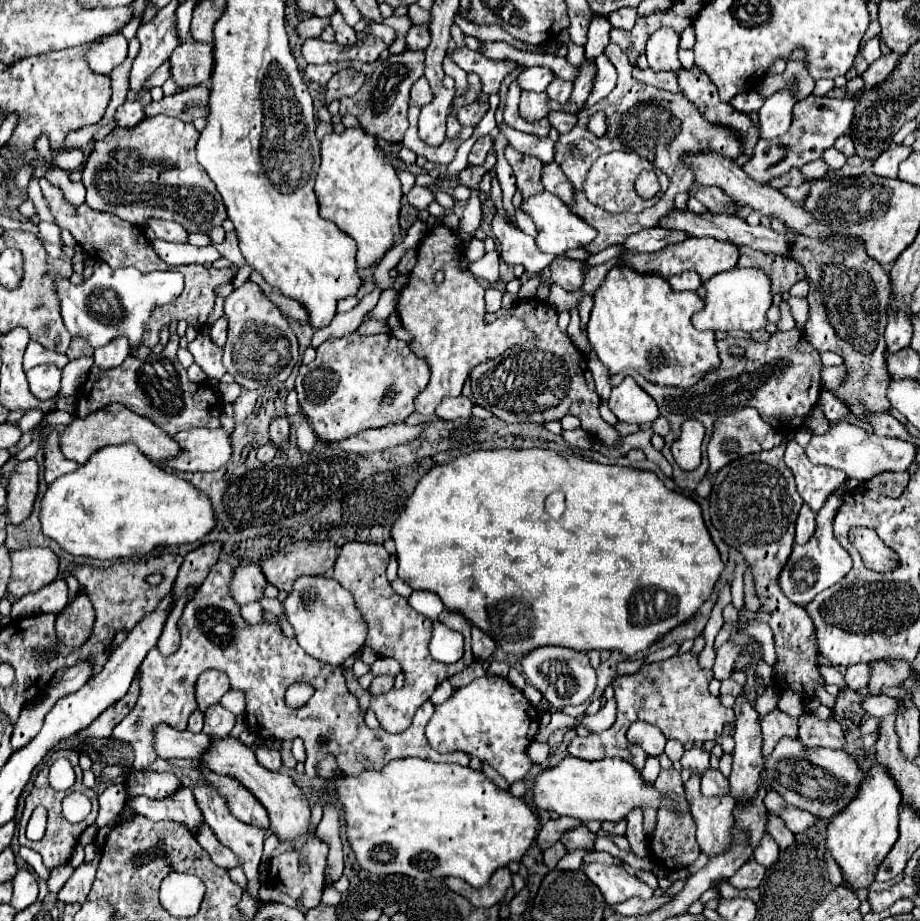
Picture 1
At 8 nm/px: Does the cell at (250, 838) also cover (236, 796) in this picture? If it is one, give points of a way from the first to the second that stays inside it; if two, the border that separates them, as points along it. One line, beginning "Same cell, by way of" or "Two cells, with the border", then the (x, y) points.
Two cells, with the border (218, 789), (218, 792), (223, 797), (226, 797), (231, 813), (240, 822), (252, 825), (254, 828), (264, 829), (266, 832)

